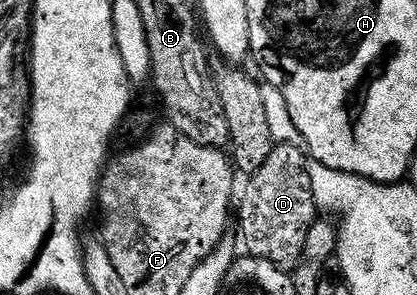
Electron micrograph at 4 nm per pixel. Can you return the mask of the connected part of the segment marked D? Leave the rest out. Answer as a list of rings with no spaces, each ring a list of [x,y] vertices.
[[[293,142],[274,143],[268,157],[264,157],[264,165],[249,176],[247,183],[250,184],[242,200],[236,203],[238,231],[242,234],[245,250],[287,273],[293,272],[296,261],[300,261],[304,237],[308,237],[308,229],[316,218],[308,159],[301,146],[294,146],[298,145]]]

